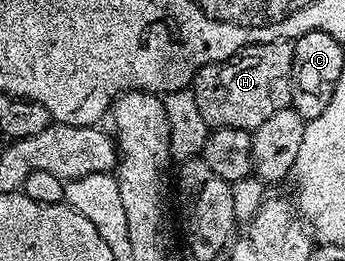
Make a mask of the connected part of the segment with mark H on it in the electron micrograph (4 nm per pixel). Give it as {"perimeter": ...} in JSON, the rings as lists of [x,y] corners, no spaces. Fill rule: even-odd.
{"perimeter":[[[276,39],[273,43],[251,43],[249,47],[242,47],[236,55],[231,55],[222,63],[207,63],[190,84],[194,93],[194,101],[198,103],[198,113],[202,113],[202,121],[208,123],[209,128],[233,127],[243,131],[255,131],[262,121],[278,113],[278,109],[286,109],[292,101],[292,62],[294,49],[287,39]]]}

